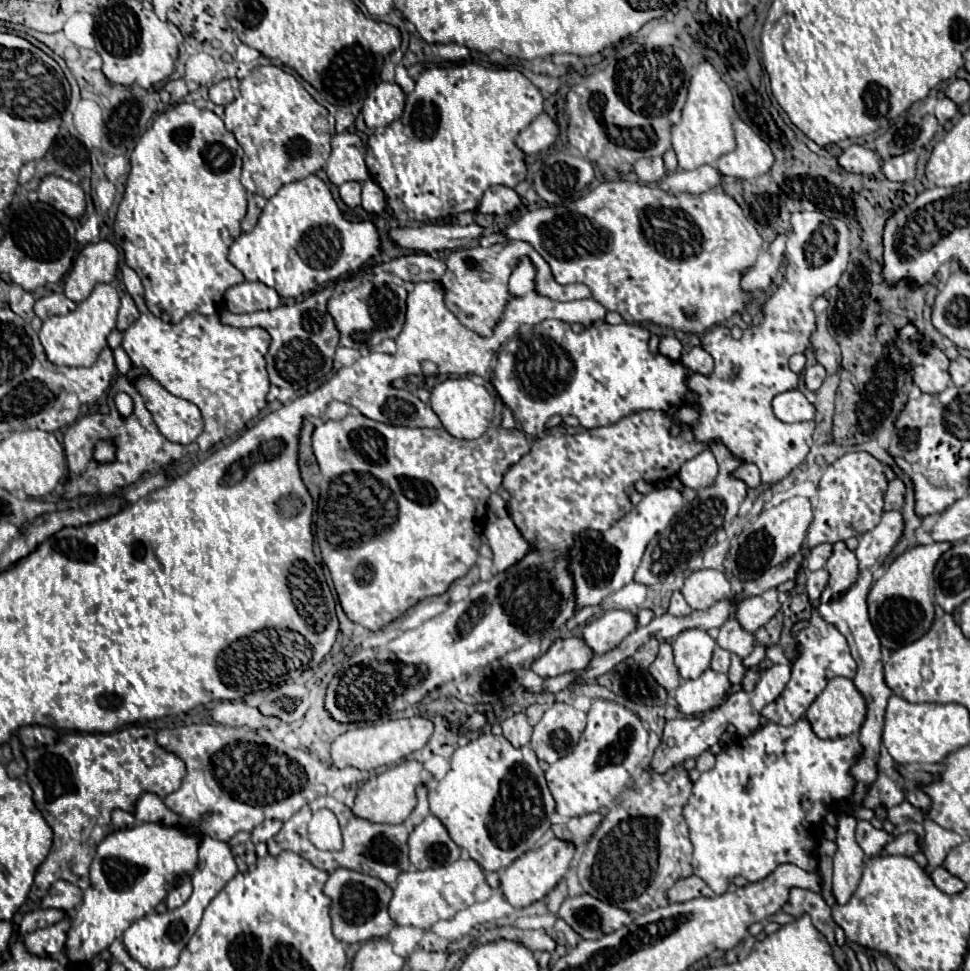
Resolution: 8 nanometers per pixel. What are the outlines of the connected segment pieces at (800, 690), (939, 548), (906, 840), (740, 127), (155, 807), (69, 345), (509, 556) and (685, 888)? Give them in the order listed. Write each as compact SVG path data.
M828 624L828 634L826 636L822 636L816 626L808 626L808 628L804 628L796 636L796 644L800 646L800 652L798 652L796 660L792 662L790 682L786 684L784 692L780 694L780 698L776 698L776 702L770 702L762 710L762 716L768 722L780 724L780 726L792 726L792 724L796 724L806 714L808 706L816 700L816 696L826 688L826 684L828 684L830 678L836 678L836 676L854 678L856 676L856 662L850 656L848 642L840 634L840 630L836 630L836 626Z
M934 542L928 546L914 546L898 556L888 572L878 578L868 594L868 610L874 630L884 648L896 650L922 638L934 620L934 566L938 558L950 548L948 542Z
M914 832L896 836L896 838L882 850L882 854L906 854L906 856L912 856L916 850L920 850L920 846L918 846L916 840L918 840L918 836L916 836Z
M740 118L734 122L736 150L718 158L718 170L726 176L750 180L766 174L772 168L774 156L770 146Z
M144 792L136 800L134 816L138 822L164 822L164 824L186 824L178 814L168 810L160 796L152 792Z
M98 284L92 294L64 316L44 320L40 328L40 342L50 362L58 366L92 366L98 354L106 348L108 334L116 328L116 314L120 308L118 290L112 284Z
M508 516L488 524L484 534L494 552L494 572L504 572L528 552L528 542Z
M696 874L676 880L676 884L668 890L670 902L688 902L688 900L698 898L698 896L712 898L716 894L710 890L710 886L702 878L696 878Z

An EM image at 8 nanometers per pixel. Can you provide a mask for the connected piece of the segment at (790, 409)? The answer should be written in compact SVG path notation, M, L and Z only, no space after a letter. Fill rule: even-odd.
M788 390L778 394L772 400L774 416L782 422L802 422L802 420L812 420L814 418L814 406L806 400L806 396L800 390Z

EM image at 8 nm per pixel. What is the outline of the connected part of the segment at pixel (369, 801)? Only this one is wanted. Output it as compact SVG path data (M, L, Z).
M416 760L398 764L394 768L388 768L382 774L376 774L374 778L370 778L368 782L364 782L358 788L352 812L358 818L370 820L370 822L386 822L386 824L402 824L408 814L414 810L416 806L416 786L426 782L430 778L430 772L426 772L422 768L422 764L418 764Z

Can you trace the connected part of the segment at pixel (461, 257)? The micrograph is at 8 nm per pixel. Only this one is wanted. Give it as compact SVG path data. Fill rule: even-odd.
M508 240L504 244L494 244L490 248L476 246L476 248L454 250L448 256L448 260L446 260L448 270L446 270L444 278L440 280L442 286L444 286L444 292L446 292L446 306L448 306L448 310L466 328L470 328L472 332L476 332L480 336L490 336L494 326L496 326L496 322L502 316L502 310L504 310L508 298L510 298L510 294L508 294L510 272L512 272L512 268L518 264L518 260L522 256L528 256L534 262L534 266L538 268L536 288L538 288L538 292L542 292L542 296L548 296L548 298L558 300L558 302L582 300L582 298L590 298L592 296L588 286L584 286L584 284L568 284L568 286L556 284L556 280L554 280L554 276L550 272L550 266L546 264L546 260L528 242Z

